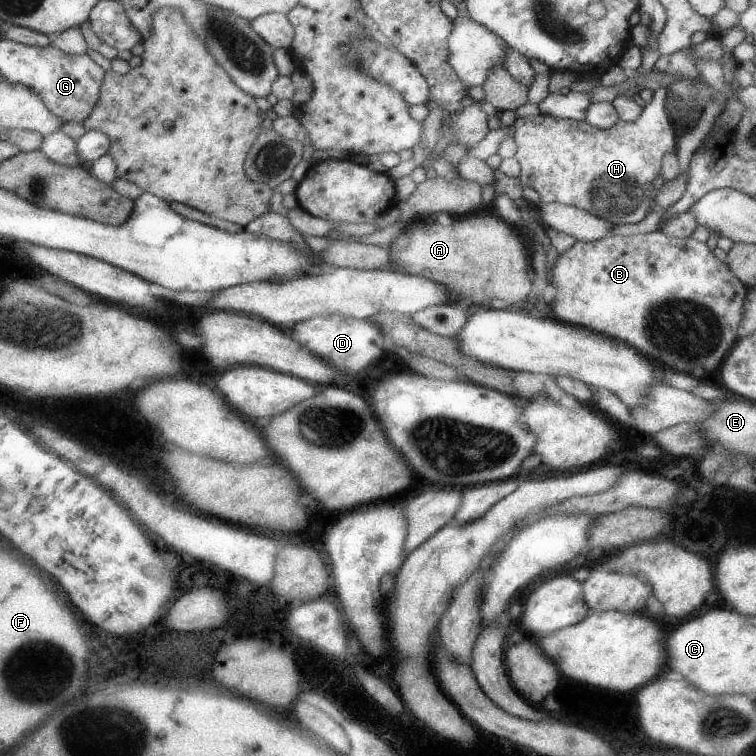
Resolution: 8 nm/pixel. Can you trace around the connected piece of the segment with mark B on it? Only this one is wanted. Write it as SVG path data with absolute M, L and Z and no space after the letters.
M653 231L650 233L636 235L607 235L605 238L593 242L575 241L567 250L561 251L557 255L557 259L551 268L548 268L548 277L550 286L554 291L554 295L543 306L545 312L551 317L572 324L577 327L586 328L588 331L593 331L597 334L609 336L612 339L618 340L621 343L632 346L637 352L640 352L644 357L655 362L655 364L664 366L668 371L677 373L699 372L717 372L724 358L727 356L730 348L738 339L736 328L740 325L742 315L741 306L748 288L728 269L724 261L720 261L711 253L705 243L695 240L689 236L684 239L665 236L661 231Z

